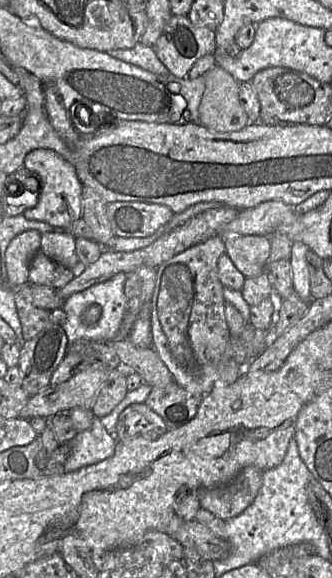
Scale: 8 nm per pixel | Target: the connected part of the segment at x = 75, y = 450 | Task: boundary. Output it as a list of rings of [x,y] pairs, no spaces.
[[[94,417],[89,429],[78,432],[69,442],[70,454],[64,463],[65,472],[96,464],[114,455],[117,439]]]

